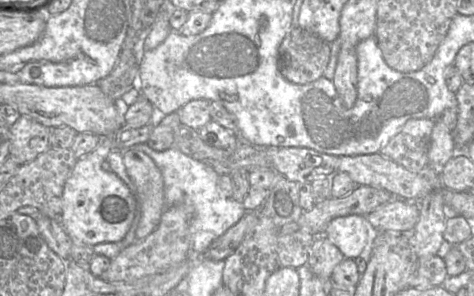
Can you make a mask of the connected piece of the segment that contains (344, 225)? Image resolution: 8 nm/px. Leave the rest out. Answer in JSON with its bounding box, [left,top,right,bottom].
[323,215,375,259]

